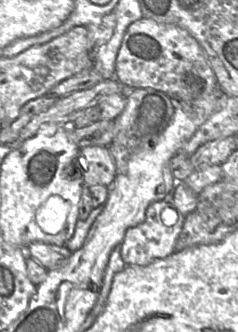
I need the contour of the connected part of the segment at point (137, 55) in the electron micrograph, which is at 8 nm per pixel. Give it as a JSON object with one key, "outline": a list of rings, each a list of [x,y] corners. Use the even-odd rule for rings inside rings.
{"outline":[[[143,17],[127,28],[115,62],[115,76],[126,89],[151,88],[161,91],[174,101],[189,102],[202,93],[215,93],[218,82],[207,56],[198,41],[185,29]]]}

